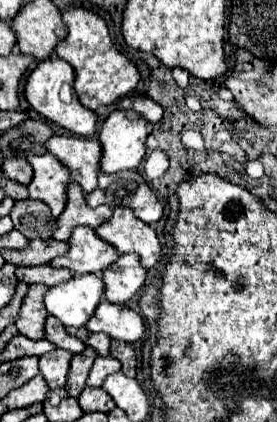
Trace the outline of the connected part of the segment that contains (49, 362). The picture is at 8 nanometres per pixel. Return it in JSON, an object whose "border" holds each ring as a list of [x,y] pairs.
{"border":[[[53,349],[53,353],[45,353],[45,357],[39,359],[39,371],[49,389],[57,389],[57,387],[65,385],[71,357],[73,357],[73,353],[65,351],[65,349]]]}

